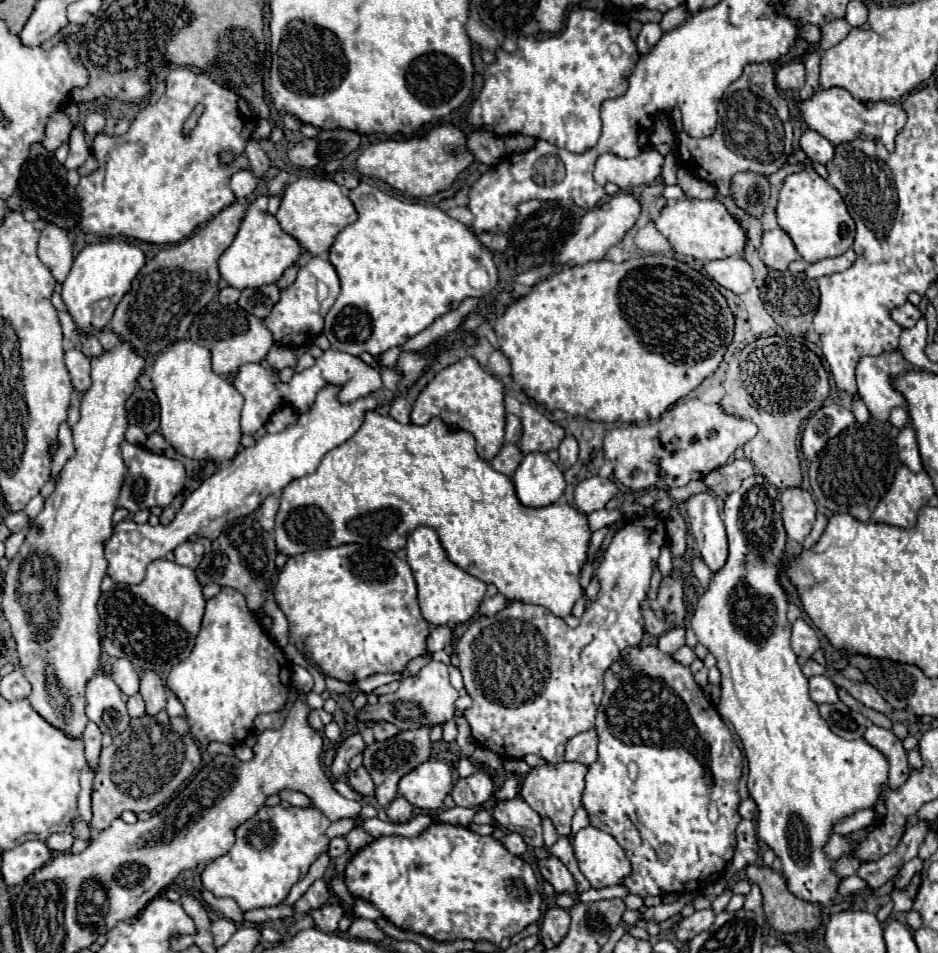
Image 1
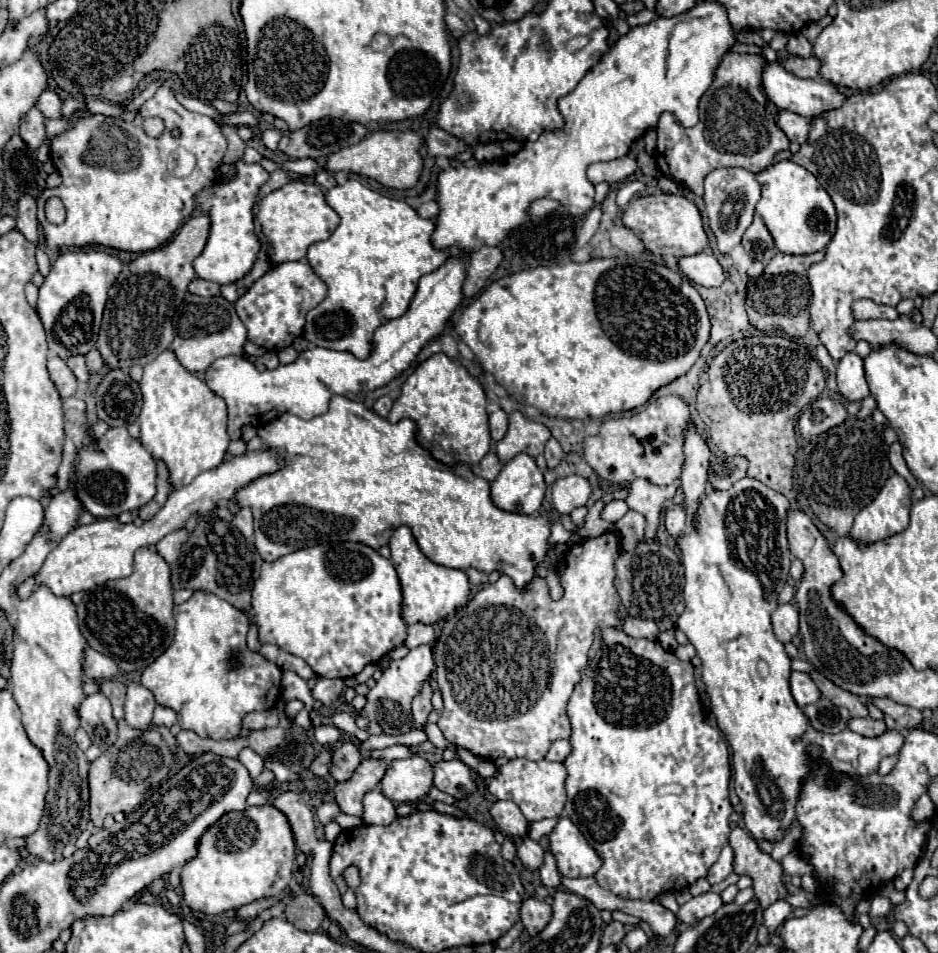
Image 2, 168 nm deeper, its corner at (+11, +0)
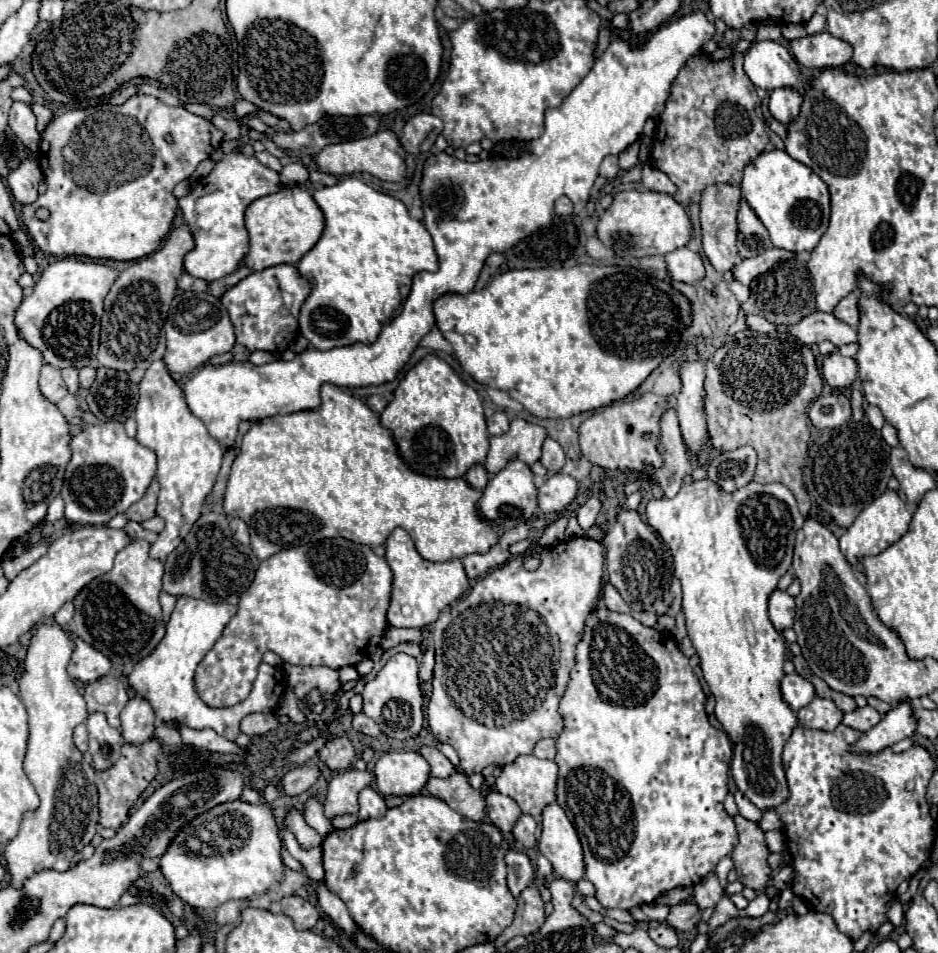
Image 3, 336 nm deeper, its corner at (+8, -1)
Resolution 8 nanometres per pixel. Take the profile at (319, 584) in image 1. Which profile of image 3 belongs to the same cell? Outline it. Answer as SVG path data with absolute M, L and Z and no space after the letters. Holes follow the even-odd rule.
M345 538L321 540L317 544L295 546L273 554L269 560L261 562L251 586L241 594L237 614L229 620L215 646L199 662L195 670L195 690L199 698L211 708L229 708L243 702L251 692L255 670L267 650L273 650L285 662L297 666L355 666L375 652L387 628L385 608L389 606L391 580L393 572L383 558L375 556L369 546L353 544ZM251 632L263 636L261 642L251 642L249 636L255 636Z

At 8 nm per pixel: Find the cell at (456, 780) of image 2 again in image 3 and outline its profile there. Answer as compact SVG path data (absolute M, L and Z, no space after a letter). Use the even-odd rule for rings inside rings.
M421 746L419 748L419 754L431 764L431 776L437 776L437 778L447 778L455 766L437 750L437 748L431 748L431 746Z

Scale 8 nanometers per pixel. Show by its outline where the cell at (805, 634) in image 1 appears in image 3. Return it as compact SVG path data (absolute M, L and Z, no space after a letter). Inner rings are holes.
M779 588L773 590L769 596L769 618L777 632L791 628L795 620L795 600Z

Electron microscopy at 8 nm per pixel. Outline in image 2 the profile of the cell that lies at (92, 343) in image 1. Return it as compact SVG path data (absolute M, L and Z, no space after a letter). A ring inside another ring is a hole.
M72 355L72 357L66 359L66 363L68 363L68 367L72 369L72 373L76 375L76 379L78 379L80 383L88 383L90 371L88 371L88 367L86 367L84 355Z

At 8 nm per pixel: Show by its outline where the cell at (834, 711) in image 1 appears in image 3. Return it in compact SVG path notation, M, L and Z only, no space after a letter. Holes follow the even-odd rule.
M815 698L809 706L797 712L799 726L817 730L833 730L837 724L841 724L841 718L843 712L831 700L825 698Z

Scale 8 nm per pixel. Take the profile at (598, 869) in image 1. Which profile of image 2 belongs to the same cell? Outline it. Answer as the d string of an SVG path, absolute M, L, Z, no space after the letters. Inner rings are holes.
M562 817L550 833L548 849L554 853L558 871L564 877L594 877L602 867L602 857L568 817Z

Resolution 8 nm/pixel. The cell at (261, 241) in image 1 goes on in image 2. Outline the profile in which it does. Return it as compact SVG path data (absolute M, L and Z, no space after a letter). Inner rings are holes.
M244 161L236 163L238 175L232 181L218 181L212 189L196 195L198 207L210 215L210 237L204 251L194 261L196 275L218 285L230 285L246 277L260 253L260 241L252 223L252 205L256 201L258 187L268 179L268 171L262 165L246 165Z

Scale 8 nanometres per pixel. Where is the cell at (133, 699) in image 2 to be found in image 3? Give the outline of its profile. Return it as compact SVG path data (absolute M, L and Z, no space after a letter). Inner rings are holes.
M133 696L121 712L121 734L127 744L143 744L153 736L155 714L147 700Z

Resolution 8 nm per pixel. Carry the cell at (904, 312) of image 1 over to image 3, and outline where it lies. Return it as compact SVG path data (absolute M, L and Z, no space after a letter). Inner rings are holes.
M851 292L847 294L845 298L841 298L833 310L833 316L839 320L839 322L845 322L849 326L857 326L857 320L859 320L859 308L857 308L857 294Z

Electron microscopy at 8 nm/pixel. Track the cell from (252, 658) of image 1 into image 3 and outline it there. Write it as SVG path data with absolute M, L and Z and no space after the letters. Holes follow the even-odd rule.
M189 596L177 598L171 618L165 626L163 640L157 644L157 648L149 656L139 660L133 668L133 672L127 676L129 686L135 690L135 694L145 698L151 704L151 708L155 710L157 724L177 722L179 726L197 728L197 730L213 728L219 736L223 736L227 740L235 740L239 736L241 718L245 718L247 714L253 714L253 712L263 712L263 714L275 712L287 682L285 682L285 672L281 668L269 666L265 662L259 666L259 674L257 674L257 680L253 684L249 698L245 698L243 702L239 702L231 708L209 708L195 692L195 686L193 686L195 668L203 660L205 652L209 652L209 648L213 648L213 644L221 636L225 624L231 620L233 612L237 612L237 608L231 604L223 604L223 602L213 604L213 602L205 602L205 600L197 600L197 598L189 598Z

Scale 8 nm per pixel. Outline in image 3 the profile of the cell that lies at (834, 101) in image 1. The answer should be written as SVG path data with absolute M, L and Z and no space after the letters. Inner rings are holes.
M753 42L743 56L743 68L755 86L765 88L769 92L781 86L793 86L801 90L807 84L793 56L779 42Z

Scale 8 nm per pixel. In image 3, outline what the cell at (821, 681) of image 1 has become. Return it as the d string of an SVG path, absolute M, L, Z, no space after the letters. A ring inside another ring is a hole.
M797 672L787 674L781 680L781 694L793 712L797 712L799 708L803 708L805 704L809 704L815 698L813 684L809 684L809 680L801 678Z

